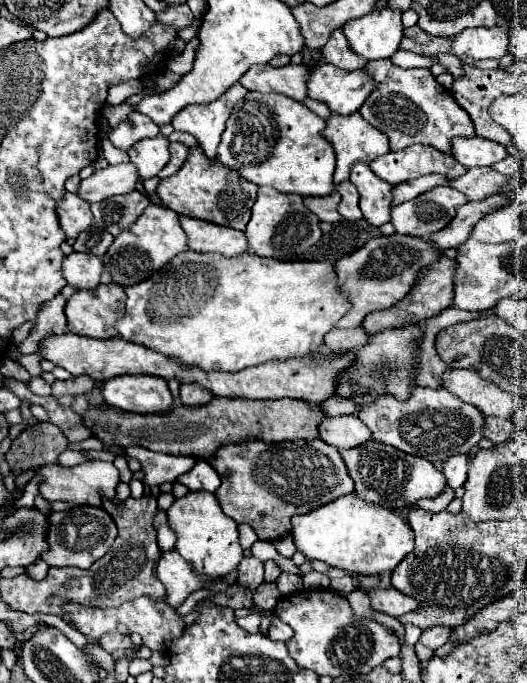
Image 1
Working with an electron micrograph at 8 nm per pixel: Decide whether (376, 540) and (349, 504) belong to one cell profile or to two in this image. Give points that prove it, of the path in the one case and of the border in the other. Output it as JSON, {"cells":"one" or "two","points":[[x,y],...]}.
{"cells":"one","points":[[355,527]]}

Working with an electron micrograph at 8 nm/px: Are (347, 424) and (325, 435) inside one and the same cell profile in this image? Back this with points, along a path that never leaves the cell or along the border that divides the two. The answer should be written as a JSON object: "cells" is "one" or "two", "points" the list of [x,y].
{"cells":"one","points":[[336,433]]}

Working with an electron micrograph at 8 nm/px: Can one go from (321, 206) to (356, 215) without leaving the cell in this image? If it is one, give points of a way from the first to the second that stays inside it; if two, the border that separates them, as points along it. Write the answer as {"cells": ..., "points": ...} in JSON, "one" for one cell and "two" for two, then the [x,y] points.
{"cells":"two","points":[[336,190],[341,195],[341,201],[338,205],[338,211],[340,212],[340,215],[342,215],[343,220]]}

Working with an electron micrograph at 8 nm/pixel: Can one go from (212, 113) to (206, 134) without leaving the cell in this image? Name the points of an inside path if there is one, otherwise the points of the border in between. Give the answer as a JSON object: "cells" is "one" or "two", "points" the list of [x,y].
{"cells":"one","points":[[206,124]]}

